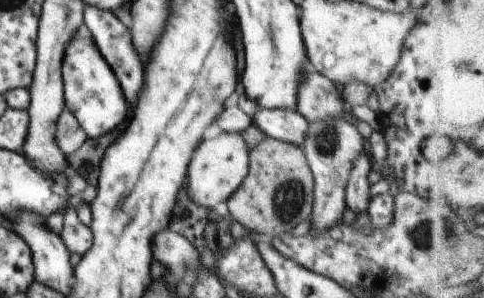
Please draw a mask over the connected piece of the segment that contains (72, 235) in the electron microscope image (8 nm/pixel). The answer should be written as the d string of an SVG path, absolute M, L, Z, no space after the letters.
M67 206L65 209L63 228L59 236L72 254L83 256L92 247L92 231L80 222L75 207Z

